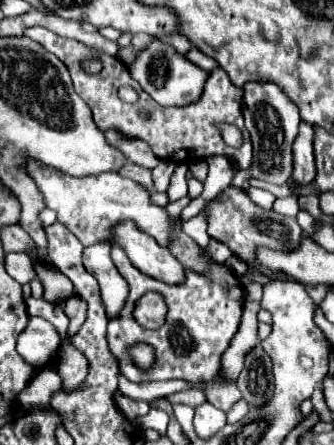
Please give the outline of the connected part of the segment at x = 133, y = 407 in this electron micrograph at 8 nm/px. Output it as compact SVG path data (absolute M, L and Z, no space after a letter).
M117 393L117 395L115 395L115 403L117 403L119 409L121 409L121 401L125 401L125 403L123 403L123 415L125 415L127 419L135 419L135 417L139 417L139 415L145 415L145 413L151 409L149 403L139 403L139 401L133 401L133 399Z

